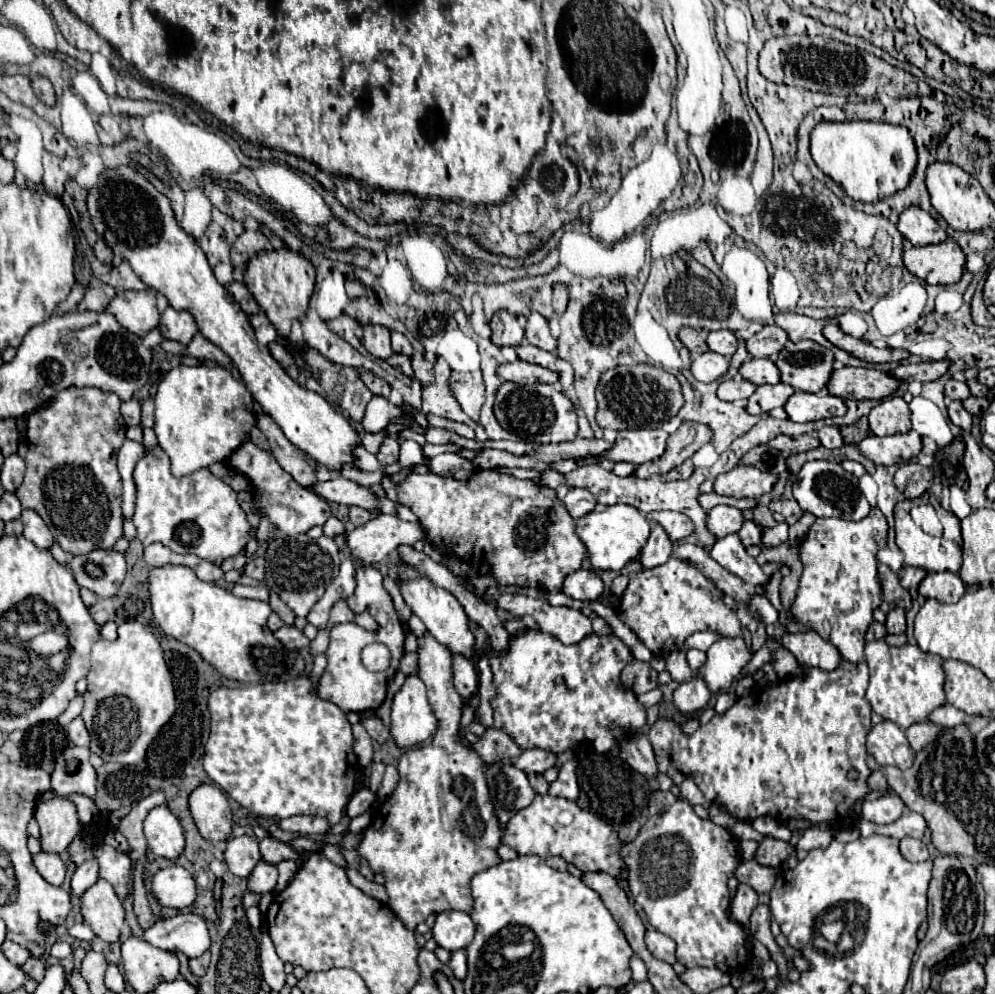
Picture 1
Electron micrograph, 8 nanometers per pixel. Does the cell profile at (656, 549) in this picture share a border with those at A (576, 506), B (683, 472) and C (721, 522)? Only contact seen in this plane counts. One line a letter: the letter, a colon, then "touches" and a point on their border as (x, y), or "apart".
A: apart
B: apart
C: apart

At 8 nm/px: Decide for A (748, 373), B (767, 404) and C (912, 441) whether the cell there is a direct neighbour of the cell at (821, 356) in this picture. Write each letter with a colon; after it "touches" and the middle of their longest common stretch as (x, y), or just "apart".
A: touches (776, 368)
B: touches (788, 385)
C: apart

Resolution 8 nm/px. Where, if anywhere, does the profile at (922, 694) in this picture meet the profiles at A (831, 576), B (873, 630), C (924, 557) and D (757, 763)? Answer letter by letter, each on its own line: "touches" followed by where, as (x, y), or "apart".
A: touches (863, 652)
B: touches (873, 640)
C: apart
D: touches (867, 686)

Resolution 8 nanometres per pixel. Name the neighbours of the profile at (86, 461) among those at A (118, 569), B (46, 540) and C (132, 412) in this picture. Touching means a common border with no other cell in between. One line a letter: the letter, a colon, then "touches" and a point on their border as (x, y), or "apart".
A: touches (91, 551)
B: touches (43, 520)
C: touches (122, 415)

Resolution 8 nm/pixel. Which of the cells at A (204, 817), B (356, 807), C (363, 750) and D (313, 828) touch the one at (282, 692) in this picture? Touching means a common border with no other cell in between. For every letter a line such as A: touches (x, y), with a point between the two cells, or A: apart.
A: touches (221, 789)
B: touches (349, 800)
C: touches (352, 747)
D: touches (307, 815)

